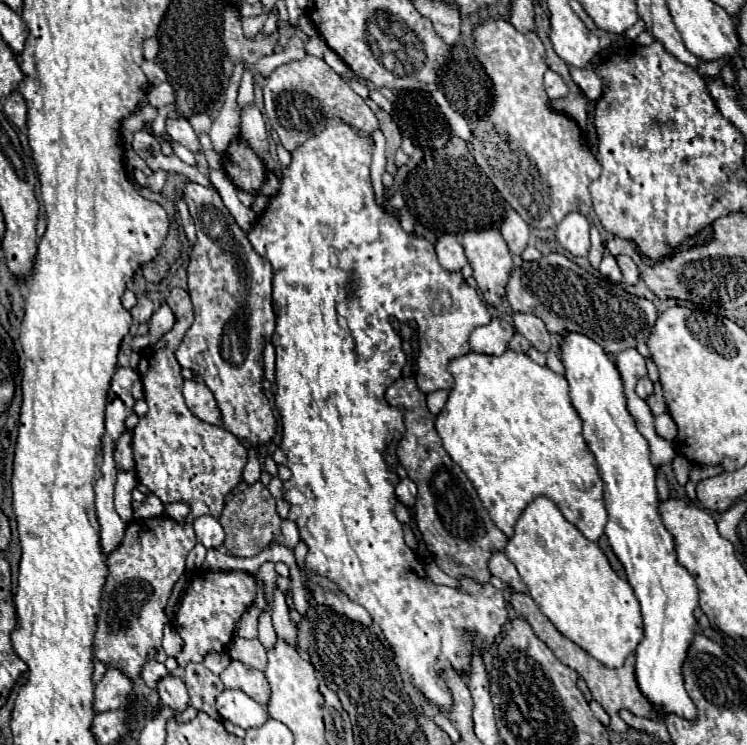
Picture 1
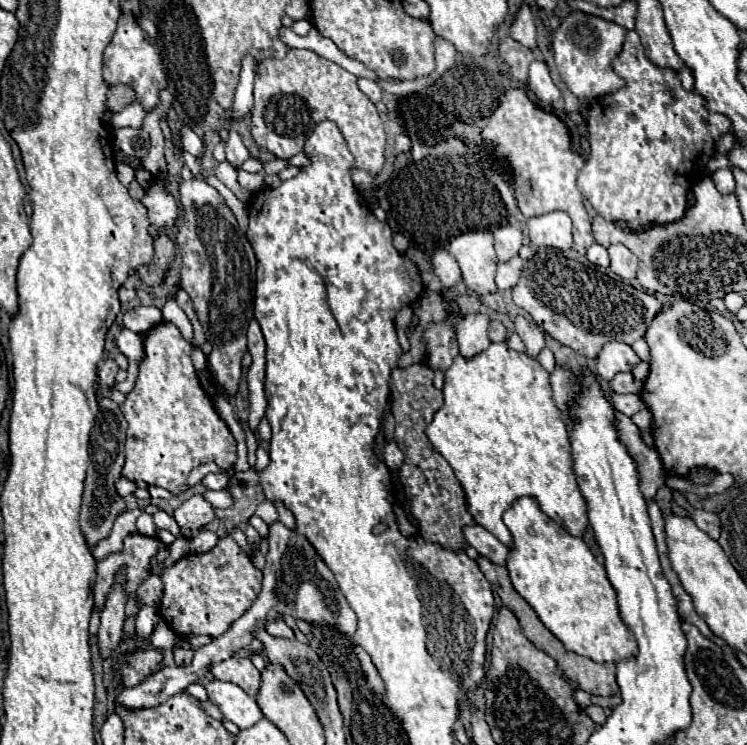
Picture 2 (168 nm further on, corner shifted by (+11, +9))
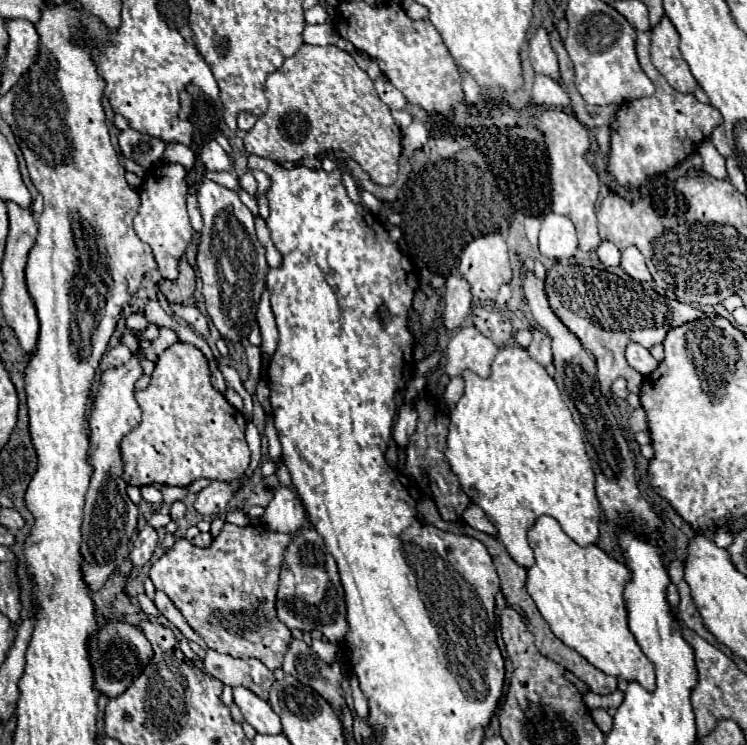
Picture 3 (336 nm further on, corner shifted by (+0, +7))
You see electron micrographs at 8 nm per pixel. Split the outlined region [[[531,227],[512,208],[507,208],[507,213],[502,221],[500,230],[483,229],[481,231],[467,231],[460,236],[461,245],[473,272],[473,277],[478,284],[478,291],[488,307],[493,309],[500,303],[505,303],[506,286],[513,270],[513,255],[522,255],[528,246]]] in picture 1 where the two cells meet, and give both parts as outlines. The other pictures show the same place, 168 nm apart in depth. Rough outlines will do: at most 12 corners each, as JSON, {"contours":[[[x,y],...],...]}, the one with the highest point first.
{"contours":[[[512,208],[499,230],[511,255],[522,255],[531,227]],[[499,230],[460,242],[483,300],[504,304],[513,255]]]}

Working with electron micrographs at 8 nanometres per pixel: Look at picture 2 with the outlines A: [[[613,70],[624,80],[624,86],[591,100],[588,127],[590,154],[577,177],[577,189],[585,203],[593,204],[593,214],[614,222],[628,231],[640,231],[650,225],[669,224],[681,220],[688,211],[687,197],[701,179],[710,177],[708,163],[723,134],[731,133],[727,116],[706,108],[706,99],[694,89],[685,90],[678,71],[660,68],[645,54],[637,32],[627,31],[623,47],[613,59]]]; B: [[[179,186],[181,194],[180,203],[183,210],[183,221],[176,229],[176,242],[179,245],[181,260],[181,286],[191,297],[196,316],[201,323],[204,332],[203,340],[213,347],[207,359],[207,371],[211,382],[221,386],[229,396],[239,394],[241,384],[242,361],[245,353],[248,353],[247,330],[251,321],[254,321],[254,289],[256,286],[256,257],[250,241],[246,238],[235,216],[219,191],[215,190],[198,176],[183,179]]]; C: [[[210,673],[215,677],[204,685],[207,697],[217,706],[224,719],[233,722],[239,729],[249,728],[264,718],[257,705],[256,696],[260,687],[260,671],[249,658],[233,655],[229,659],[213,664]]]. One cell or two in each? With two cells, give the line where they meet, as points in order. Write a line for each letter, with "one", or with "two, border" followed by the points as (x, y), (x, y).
A: one
B: one
C: two, border (215, 679), (236, 683), (248, 695), (255, 698)

